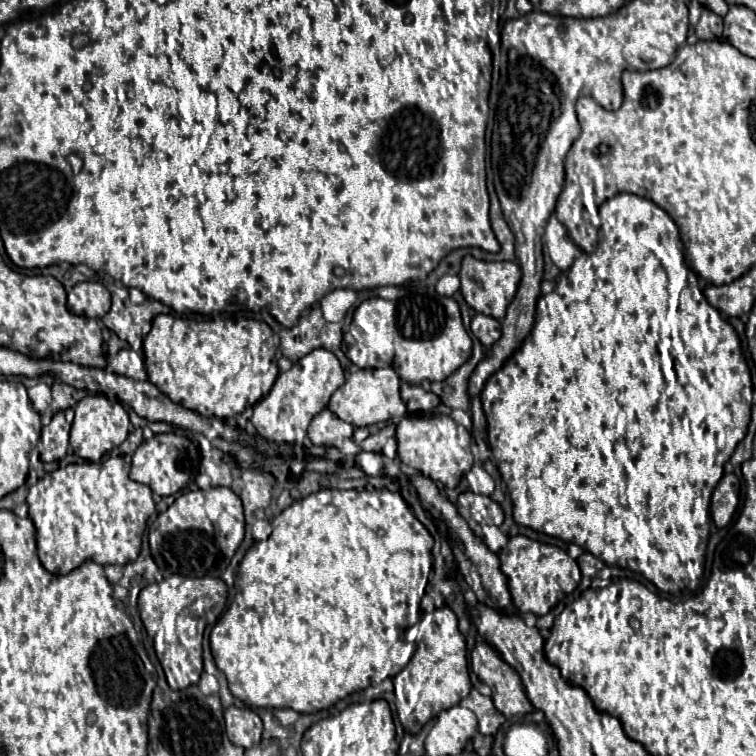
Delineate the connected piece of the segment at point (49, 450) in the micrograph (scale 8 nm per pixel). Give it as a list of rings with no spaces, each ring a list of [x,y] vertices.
[[[58,411],[50,425],[42,427],[42,435],[40,435],[40,459],[46,463],[52,461],[60,461],[66,455],[68,449],[68,435],[70,435],[70,423],[64,419],[64,413]]]

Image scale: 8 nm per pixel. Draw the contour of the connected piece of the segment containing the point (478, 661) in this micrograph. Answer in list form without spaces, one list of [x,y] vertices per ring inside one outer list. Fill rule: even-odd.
[[[486,643],[476,645],[476,653],[478,655],[472,655],[472,671],[492,689],[494,707],[504,717],[532,713],[534,707],[522,689],[518,673],[514,673],[514,669]]]

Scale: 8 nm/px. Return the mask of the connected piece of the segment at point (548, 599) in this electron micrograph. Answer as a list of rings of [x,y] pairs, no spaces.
[[[516,535],[498,553],[500,571],[506,575],[506,585],[512,595],[512,605],[522,613],[546,615],[564,595],[572,593],[580,583],[578,563],[562,549],[532,541],[524,535]]]

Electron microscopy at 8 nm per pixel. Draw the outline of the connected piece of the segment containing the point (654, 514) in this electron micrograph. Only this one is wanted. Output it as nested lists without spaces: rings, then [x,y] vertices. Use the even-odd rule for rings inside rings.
[[[620,193],[612,199],[608,199],[600,205],[599,215],[602,223],[600,227],[600,241],[596,249],[614,249],[604,251],[602,263],[592,275],[592,279],[584,279],[580,293],[576,295],[576,311],[580,315],[558,315],[558,279],[552,293],[542,295],[536,303],[536,319],[530,335],[522,341],[522,345],[516,349],[516,353],[502,365],[500,371],[496,371],[484,385],[480,399],[486,413],[486,431],[488,431],[488,445],[492,449],[492,457],[498,465],[498,471],[502,473],[502,479],[508,487],[508,493],[514,503],[514,521],[524,527],[532,527],[536,531],[542,531],[552,537],[560,537],[562,541],[576,543],[584,551],[592,553],[606,565],[624,567],[630,571],[644,573],[648,581],[652,581],[660,591],[670,595],[690,595],[696,591],[703,573],[704,556],[708,535],[710,535],[710,497],[724,473],[724,463],[732,457],[736,445],[744,439],[746,427],[750,423],[750,407],[752,407],[752,381],[750,381],[750,369],[742,357],[740,351],[740,339],[736,331],[732,329],[729,321],[718,313],[708,301],[703,291],[698,286],[696,274],[688,266],[688,285],[680,291],[678,297],[678,337],[666,337],[664,353],[670,357],[670,365],[666,369],[660,369],[660,355],[658,355],[658,341],[660,341],[660,329],[664,317],[668,317],[668,305],[670,305],[670,293],[668,293],[668,273],[660,265],[660,261],[686,261],[685,249],[676,223],[668,217],[664,209],[654,205],[648,199],[642,199],[638,195]]]

